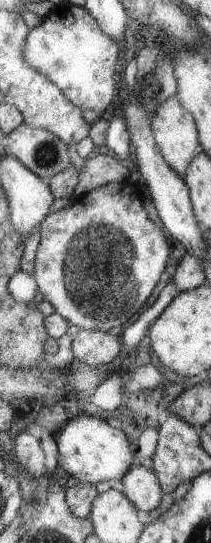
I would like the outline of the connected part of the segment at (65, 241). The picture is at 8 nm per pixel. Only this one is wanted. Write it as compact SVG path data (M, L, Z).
M126 180L124 182L107 184L105 187L100 187L91 190L88 194L85 194L79 199L75 199L69 207L60 209L54 213L46 216L44 222L40 222L40 244L38 247L38 256L36 256L36 280L40 284L40 290L42 294L46 296L45 300L50 300L54 304L54 312L65 318L69 324L76 325L81 329L90 330L114 330L118 326L124 326L135 312L140 312L140 308L146 304L146 300L152 296L156 284L160 282L160 276L162 272L166 270L168 266L168 258L170 258L170 252L172 252L172 246L168 244L168 238L164 236L164 230L158 228L150 216L146 214L144 210L144 204L142 204L142 198L140 198L141 187L138 183L130 182Z

